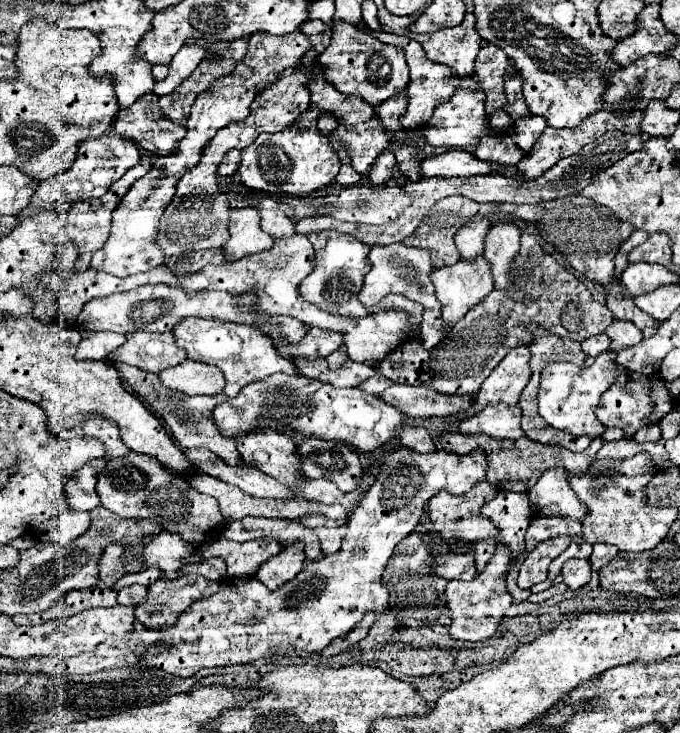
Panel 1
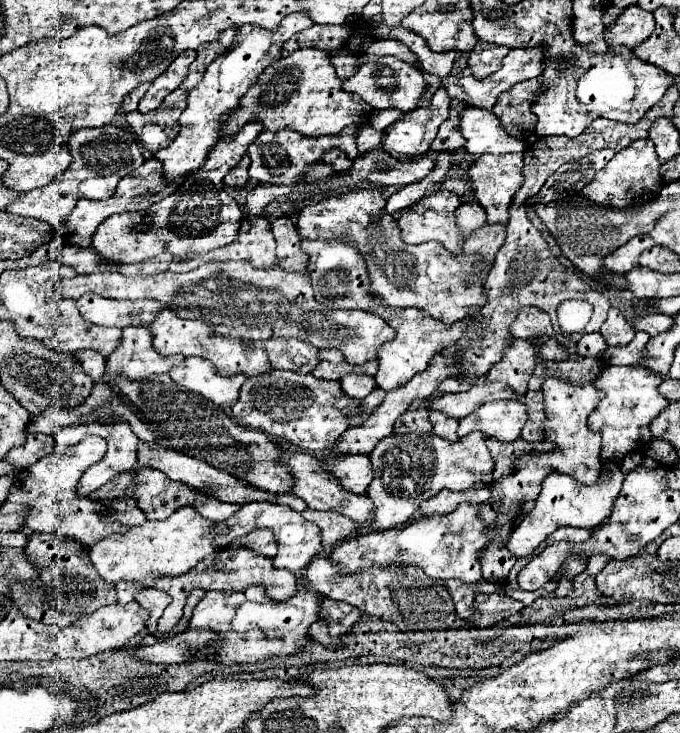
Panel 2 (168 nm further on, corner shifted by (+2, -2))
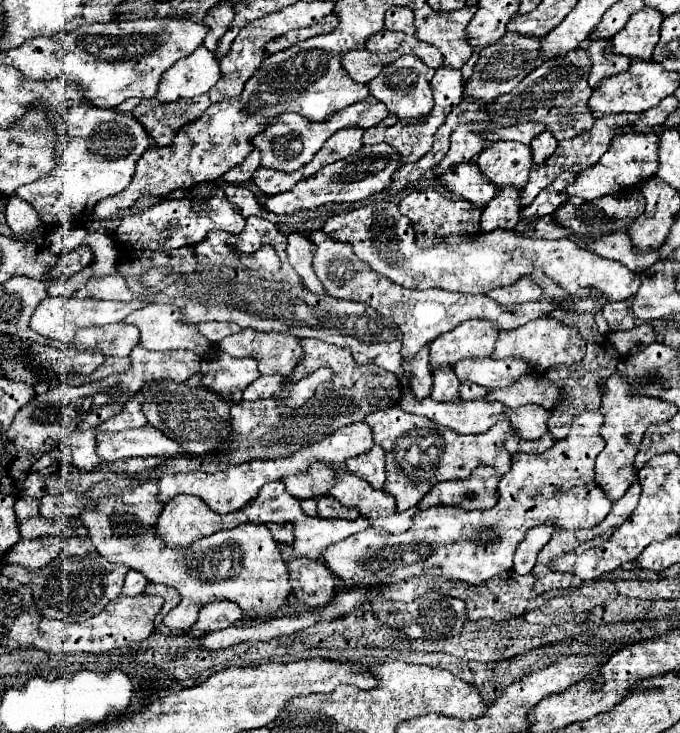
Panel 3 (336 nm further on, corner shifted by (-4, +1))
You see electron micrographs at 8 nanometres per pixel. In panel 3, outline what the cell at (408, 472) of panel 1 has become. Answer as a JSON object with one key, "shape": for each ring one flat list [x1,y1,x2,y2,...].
{"shape":[[390,406,368,414,364,422,372,428,374,442,386,450,386,484,382,490,396,498,398,512,414,508,440,480,464,480,478,466,492,466,506,474,512,466,512,454,508,454,504,438,508,432,516,436,516,430,508,420,494,424,488,432,464,436,426,416,406,414,400,406]]}

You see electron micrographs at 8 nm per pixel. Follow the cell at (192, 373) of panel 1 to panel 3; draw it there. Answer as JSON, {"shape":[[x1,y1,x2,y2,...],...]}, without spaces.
{"shape":[[218,352,210,358,204,358,200,374,202,384,230,404,240,402,242,390,248,386,248,382,260,376,256,358,234,358,226,352]]}

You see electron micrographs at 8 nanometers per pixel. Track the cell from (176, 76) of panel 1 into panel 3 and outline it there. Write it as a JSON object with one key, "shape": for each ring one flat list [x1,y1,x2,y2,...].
{"shape":[[200,46,190,56,176,62,164,72,156,98,160,102,174,102,178,98,194,98,206,94,220,78,218,60,210,50]]}

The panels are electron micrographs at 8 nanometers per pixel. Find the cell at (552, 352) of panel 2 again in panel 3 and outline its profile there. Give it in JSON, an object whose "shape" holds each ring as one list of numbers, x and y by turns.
{"shape":[[538,318,516,330,502,332,496,340,496,350,492,358,522,358,544,372,558,364,566,364,566,366,576,364,584,358,584,354,586,354,586,344,578,328,566,326,556,318]]}

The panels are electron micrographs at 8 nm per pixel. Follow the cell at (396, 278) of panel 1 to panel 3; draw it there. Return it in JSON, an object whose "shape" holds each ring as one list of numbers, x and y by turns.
{"shape":[[388,200,372,202,360,210,328,216,322,230,334,240,352,244,354,254,362,262,404,288,442,288,450,292,488,294,496,286,516,282,516,278,522,274,532,274,532,270,542,270,544,276,552,278,558,286,568,290,568,294,576,294,580,288,594,286,602,290,612,302,634,296,640,286,640,276,636,272,628,270,616,260,606,260,590,250,580,248,570,238,538,240,512,230,494,230,494,234,478,234,476,240,460,242,460,246,448,248,446,244,440,244,434,248,418,248,410,220,400,214,394,202]]}

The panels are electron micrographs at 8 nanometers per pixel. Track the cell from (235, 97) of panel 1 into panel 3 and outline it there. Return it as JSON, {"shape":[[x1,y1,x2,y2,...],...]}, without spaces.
{"shape":[[296,2,284,10,278,10,278,12,272,12,268,16,262,16,254,22,250,22,248,26,244,26,240,30,240,34,236,36,236,40,232,42,232,48,228,52,228,56,224,56,220,60,220,70,222,70,222,76,220,80,214,84,214,88,208,92,210,100,212,102,222,102,226,98,234,98,242,92,246,80,258,70,258,66,262,64,264,60,264,46,266,42,274,40,276,36,288,32,288,30,294,30,294,28,306,28,306,26,312,26,316,24,322,16,330,14,334,8,334,2]]}

